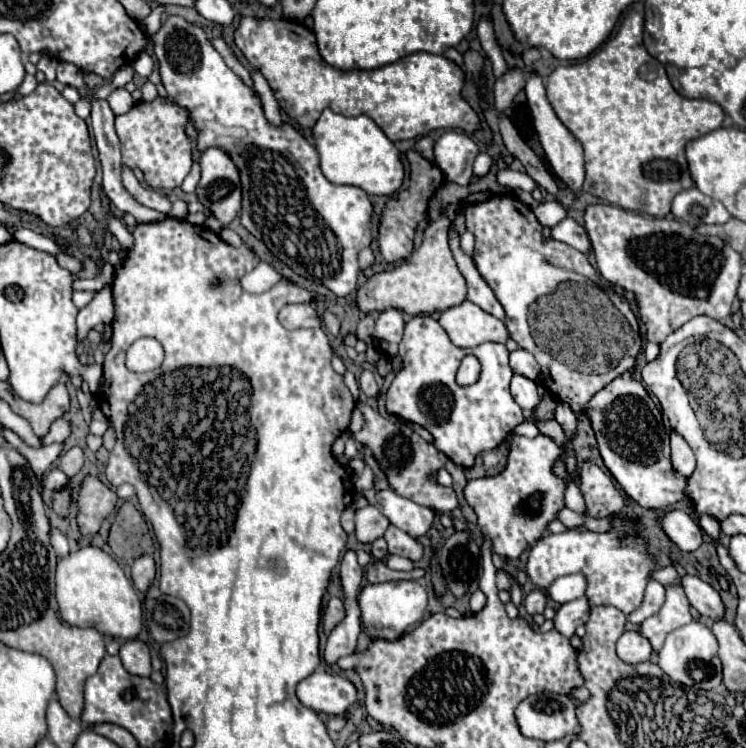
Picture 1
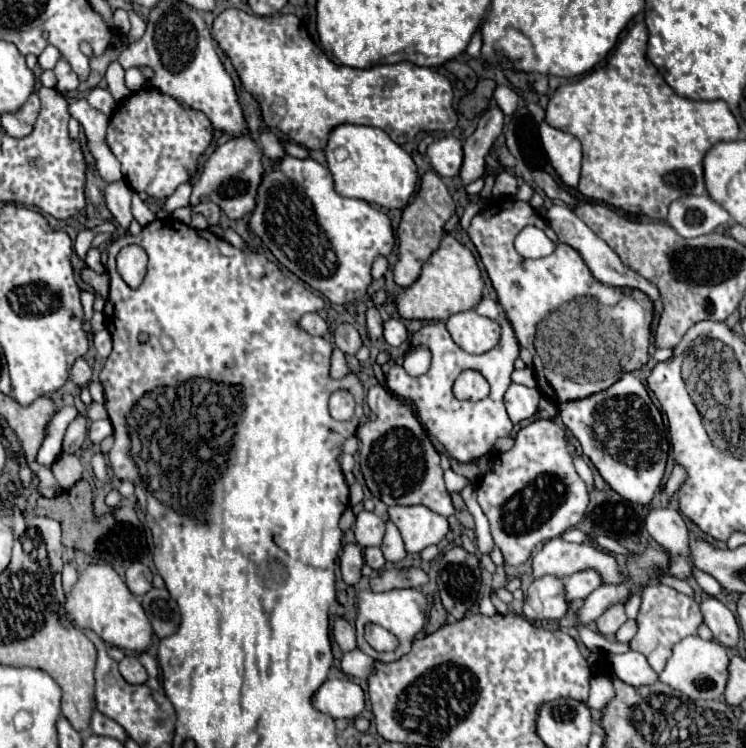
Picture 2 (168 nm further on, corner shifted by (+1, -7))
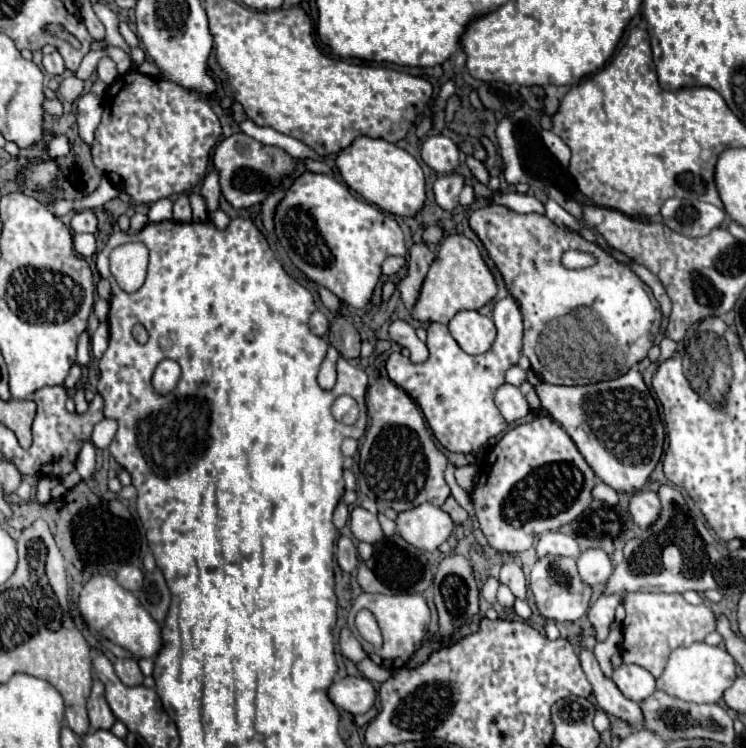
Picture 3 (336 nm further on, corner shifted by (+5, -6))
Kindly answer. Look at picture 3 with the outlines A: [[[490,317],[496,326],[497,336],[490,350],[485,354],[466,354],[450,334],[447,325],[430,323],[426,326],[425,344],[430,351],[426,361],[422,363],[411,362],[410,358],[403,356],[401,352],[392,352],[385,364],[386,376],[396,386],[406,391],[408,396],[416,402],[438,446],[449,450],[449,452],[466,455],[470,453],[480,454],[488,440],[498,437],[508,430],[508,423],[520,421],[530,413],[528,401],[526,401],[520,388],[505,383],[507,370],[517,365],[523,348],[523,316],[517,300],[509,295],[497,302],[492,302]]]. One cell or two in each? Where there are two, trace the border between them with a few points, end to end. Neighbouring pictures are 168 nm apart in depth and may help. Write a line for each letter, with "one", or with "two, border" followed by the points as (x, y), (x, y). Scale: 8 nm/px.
A: two, border (505, 383), (494, 392), (493, 402), (507, 423)

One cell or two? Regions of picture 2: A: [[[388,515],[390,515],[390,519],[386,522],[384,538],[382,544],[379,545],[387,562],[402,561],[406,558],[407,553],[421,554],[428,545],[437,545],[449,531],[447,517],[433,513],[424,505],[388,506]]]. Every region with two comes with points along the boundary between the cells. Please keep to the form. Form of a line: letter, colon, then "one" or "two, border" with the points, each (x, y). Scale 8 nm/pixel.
A: two, border (389, 521), (397, 529), (404, 549), (407, 552)

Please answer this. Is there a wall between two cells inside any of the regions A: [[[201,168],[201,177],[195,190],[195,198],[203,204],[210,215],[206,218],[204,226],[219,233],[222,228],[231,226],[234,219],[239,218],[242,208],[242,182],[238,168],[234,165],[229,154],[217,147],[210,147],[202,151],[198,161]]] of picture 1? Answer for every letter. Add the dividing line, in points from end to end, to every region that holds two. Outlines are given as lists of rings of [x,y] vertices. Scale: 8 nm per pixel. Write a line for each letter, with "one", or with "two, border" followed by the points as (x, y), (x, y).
A: one

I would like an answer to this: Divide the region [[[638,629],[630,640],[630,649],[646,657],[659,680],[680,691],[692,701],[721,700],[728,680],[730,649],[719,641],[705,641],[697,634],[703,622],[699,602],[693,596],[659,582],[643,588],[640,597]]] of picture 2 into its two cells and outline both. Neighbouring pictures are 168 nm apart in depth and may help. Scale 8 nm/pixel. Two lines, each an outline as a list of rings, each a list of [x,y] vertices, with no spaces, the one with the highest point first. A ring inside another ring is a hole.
[[[659,582],[643,588],[636,621],[638,629],[636,635],[629,642],[630,649],[642,653],[653,671],[660,674],[667,663],[667,659],[669,659],[673,645],[680,642],[684,637],[697,635],[697,629],[703,622],[703,617],[701,616],[699,602],[696,602],[693,596],[680,593],[673,587],[668,587]]]
[[[697,635],[684,637],[673,645],[667,663],[659,674],[659,680],[680,691],[692,701],[721,700],[728,680],[730,649],[719,641],[705,641]]]

